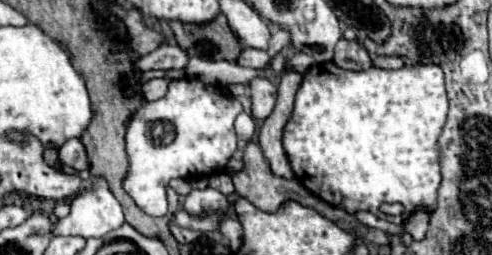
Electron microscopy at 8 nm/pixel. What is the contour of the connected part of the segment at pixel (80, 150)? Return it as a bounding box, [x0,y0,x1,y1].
[59,140,89,172]

